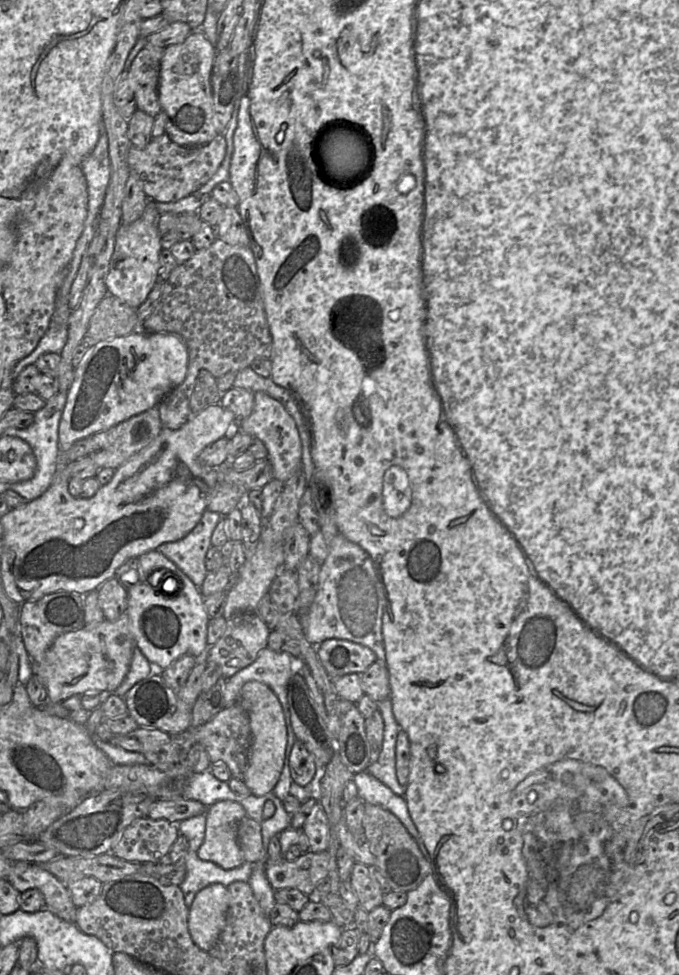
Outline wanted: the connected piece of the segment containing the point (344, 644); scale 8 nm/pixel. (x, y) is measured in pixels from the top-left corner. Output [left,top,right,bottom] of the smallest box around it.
[316,639,377,678]

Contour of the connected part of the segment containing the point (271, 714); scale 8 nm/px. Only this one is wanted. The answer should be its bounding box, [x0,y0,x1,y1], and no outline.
[239,681,287,796]

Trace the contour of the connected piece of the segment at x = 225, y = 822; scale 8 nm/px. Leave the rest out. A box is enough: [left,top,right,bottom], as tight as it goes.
[198,800,247,869]

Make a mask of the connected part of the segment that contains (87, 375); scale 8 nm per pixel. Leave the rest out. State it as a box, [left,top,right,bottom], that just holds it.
[59,328,188,452]

